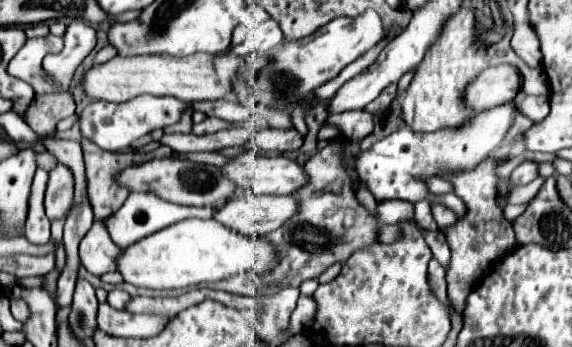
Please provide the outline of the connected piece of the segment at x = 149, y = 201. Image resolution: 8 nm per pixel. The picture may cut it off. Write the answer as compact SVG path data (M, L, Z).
M130 192L126 202L122 204L122 208L114 214L110 214L108 218L102 220L102 224L106 226L112 242L120 248L126 248L134 242L138 242L140 238L144 236L150 236L170 224L176 224L180 220L186 220L186 218L212 218L214 214L214 208L210 206L180 206L180 204L172 204L172 202L166 202L154 194L144 194L144 192Z

